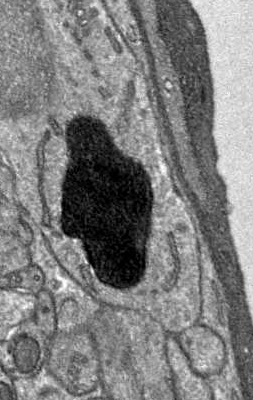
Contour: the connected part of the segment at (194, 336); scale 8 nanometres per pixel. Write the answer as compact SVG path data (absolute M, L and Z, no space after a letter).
M195 324L177 335L178 343L198 375L218 374L225 363L225 349L212 330Z

